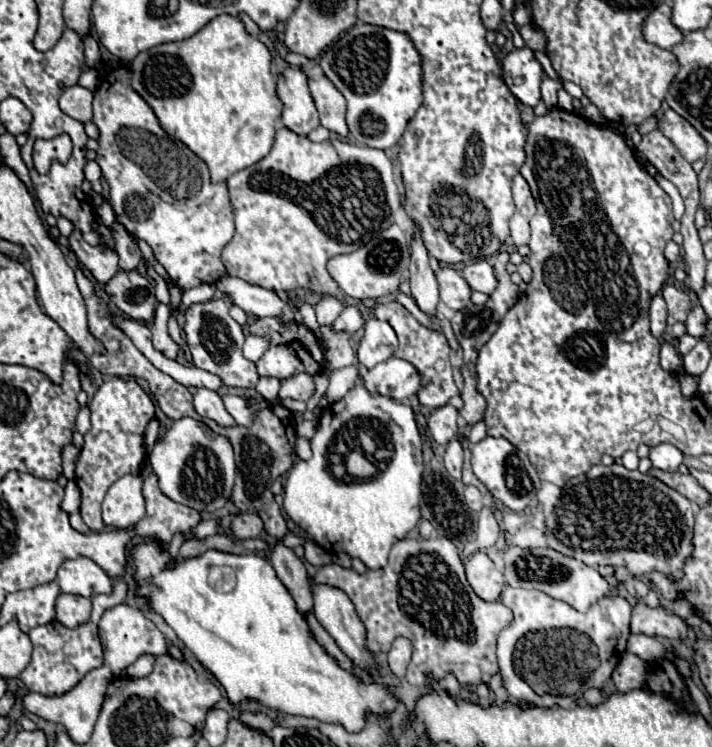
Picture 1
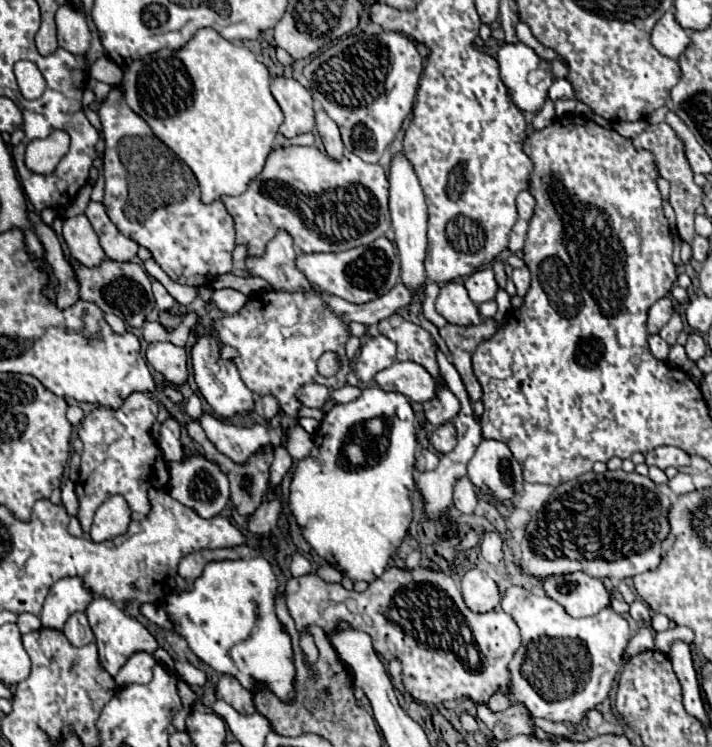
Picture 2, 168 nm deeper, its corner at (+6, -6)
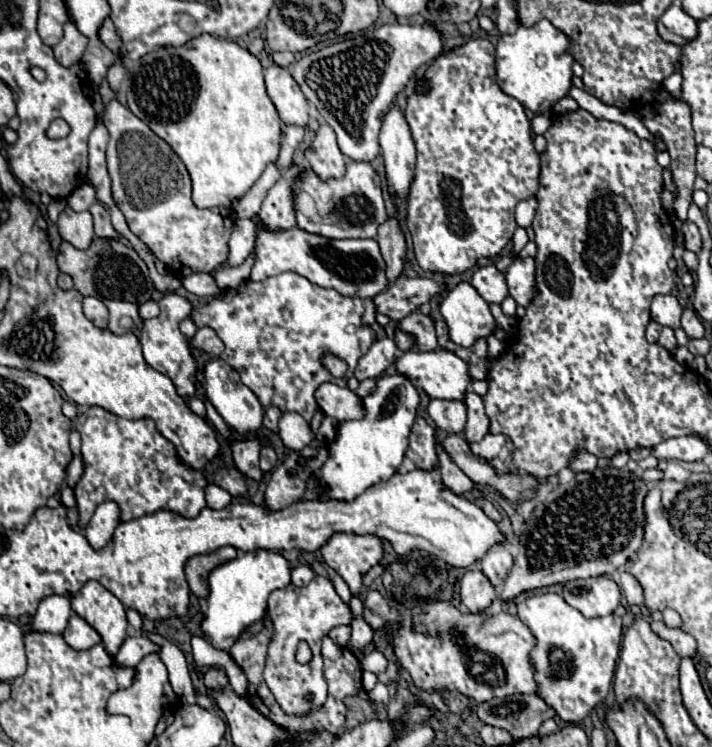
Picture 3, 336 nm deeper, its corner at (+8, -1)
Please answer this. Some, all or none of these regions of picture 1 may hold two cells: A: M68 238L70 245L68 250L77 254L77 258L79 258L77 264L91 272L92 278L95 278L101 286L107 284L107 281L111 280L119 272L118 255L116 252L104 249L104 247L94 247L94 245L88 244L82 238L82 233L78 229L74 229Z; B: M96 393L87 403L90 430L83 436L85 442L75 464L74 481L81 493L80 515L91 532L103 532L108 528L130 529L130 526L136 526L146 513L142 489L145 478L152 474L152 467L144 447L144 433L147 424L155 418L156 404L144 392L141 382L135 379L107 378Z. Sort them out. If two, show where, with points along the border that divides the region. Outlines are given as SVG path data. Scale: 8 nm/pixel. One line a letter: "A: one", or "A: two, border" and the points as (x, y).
A: one
B: two, border (146, 457), (137, 473), (121, 475), (108, 488), (101, 503), (101, 516), (109, 527)

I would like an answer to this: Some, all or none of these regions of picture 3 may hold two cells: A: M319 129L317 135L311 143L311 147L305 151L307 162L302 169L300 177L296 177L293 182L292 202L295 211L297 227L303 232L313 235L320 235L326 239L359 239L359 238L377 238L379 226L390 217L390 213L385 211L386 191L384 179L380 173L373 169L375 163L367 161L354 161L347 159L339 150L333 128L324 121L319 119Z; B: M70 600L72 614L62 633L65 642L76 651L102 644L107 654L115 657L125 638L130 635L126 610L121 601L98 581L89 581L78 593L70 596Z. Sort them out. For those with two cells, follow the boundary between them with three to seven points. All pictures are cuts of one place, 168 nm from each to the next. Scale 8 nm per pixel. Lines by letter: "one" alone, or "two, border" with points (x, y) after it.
A: two, border (347, 159), (345, 172), (342, 176), (337, 177), (323, 178), (309, 165), (306, 165)
B: two, border (72, 612), (76, 612), (98, 634), (100, 643)

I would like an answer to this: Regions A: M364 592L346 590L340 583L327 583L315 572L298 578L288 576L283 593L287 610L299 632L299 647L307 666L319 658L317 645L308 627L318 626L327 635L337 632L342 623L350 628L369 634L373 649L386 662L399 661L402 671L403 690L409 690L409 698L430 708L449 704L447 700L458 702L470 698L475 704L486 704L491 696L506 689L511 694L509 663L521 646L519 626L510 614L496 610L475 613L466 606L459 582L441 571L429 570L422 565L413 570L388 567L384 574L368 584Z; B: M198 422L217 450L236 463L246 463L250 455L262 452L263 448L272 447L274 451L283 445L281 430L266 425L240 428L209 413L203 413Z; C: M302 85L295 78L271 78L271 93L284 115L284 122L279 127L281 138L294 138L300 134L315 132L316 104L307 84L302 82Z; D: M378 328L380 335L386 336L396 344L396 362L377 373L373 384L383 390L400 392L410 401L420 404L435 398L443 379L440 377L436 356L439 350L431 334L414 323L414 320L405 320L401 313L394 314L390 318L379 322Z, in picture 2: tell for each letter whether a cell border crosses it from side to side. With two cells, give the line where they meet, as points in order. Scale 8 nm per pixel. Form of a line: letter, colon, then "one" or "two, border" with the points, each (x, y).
A: one
B: one
C: one
D: two, border (396, 361), (415, 361), (420, 363), (433, 376), (439, 377)

